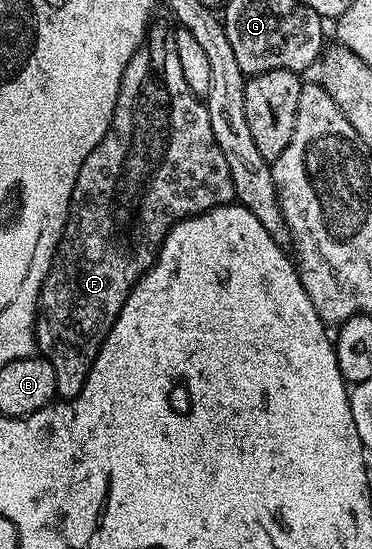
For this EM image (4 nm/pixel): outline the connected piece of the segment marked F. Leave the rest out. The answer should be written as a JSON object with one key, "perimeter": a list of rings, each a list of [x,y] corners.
{"perimeter":[[[153,23],[147,39],[126,66],[108,133],[94,146],[86,162],[82,162],[82,170],[78,170],[64,233],[48,276],[40,287],[36,346],[39,355],[54,366],[56,395],[60,400],[73,400],[82,386],[86,386],[86,378],[94,366],[94,358],[98,358],[98,350],[102,350],[106,334],[110,334],[136,283],[156,261],[168,231],[178,222],[235,200],[230,166],[226,166],[226,158],[222,150],[218,150],[218,142],[214,142],[205,101],[192,93],[182,75],[176,33],[171,27]]]}

